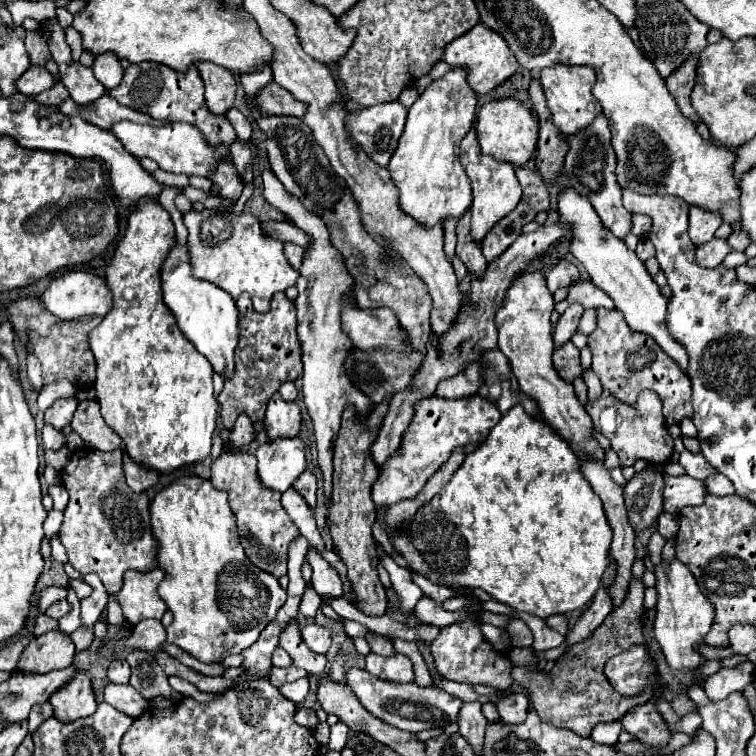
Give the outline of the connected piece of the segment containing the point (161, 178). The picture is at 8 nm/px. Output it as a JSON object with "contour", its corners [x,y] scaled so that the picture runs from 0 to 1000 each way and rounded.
{"contour":[[[209,222],[200,231],[210,242],[214,242],[217,249],[221,246],[241,246],[242,249],[246,249],[250,245],[250,235],[242,230],[229,230]]]}

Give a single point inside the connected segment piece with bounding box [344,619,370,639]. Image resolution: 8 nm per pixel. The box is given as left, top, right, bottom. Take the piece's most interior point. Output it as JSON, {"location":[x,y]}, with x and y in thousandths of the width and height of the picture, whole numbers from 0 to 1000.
{"location":[467,832]}

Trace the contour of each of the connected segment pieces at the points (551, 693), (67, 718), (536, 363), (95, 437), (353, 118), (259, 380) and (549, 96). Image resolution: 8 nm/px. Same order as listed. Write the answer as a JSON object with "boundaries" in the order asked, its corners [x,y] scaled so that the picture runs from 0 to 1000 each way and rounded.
{"boundaries":[[[[847,766],[833,771],[831,790],[825,798],[804,813],[804,819],[772,848],[757,853],[741,872],[735,872],[733,885],[725,893],[725,901],[720,901],[720,890],[701,890],[688,882],[677,885],[677,893],[683,893],[683,903],[698,911],[701,925],[709,935],[709,943],[720,956],[728,956],[733,962],[746,962],[767,975],[780,975],[783,964],[791,956],[802,954],[820,954],[833,938],[841,933],[854,930],[862,922],[865,903],[857,903],[849,917],[836,922],[823,922],[812,914],[812,909],[804,903],[799,893],[799,880],[807,869],[833,858],[836,853],[854,854],[856,849],[849,840],[849,795],[852,795],[852,774]]],[[[111,888],[85,909],[85,914],[74,914],[66,925],[71,935],[71,948],[82,956],[95,956],[108,948],[119,948],[127,940],[127,925],[119,909],[119,898]]],[[[704,358],[688,364],[677,380],[669,385],[669,396],[656,414],[656,435],[659,435],[659,462],[669,470],[680,499],[685,501],[688,515],[712,530],[712,538],[720,549],[720,557],[754,586],[759,597],[778,597],[786,607],[799,610],[799,597],[791,583],[783,578],[783,554],[767,530],[759,522],[757,507],[746,507],[735,496],[730,483],[730,427],[728,414],[733,411],[730,388],[722,380],[722,366],[717,358]]],[[[108,530],[98,546],[95,567],[111,581],[116,591],[127,591],[132,597],[151,597],[161,591],[161,581],[138,560],[130,533],[122,538],[122,533]]],[[[526,134],[460,147],[458,168],[468,189],[503,221],[511,221],[532,179],[537,142]]],[[[365,388],[354,414],[341,414],[333,406],[331,390],[317,390],[312,396],[315,406],[315,459],[312,459],[312,491],[307,499],[296,501],[296,515],[288,522],[291,552],[299,567],[310,565],[317,546],[325,546],[333,560],[347,557],[352,536],[360,520],[370,515],[376,504],[392,504],[399,493],[399,459],[392,443],[392,406],[376,390]]],[[[730,86],[717,91],[714,112],[722,126],[722,139],[730,147],[730,163],[746,176],[759,179],[767,168],[783,163],[783,157],[796,147],[791,131],[783,126],[783,112],[788,110],[788,99],[783,89],[757,89],[757,86]]]]}

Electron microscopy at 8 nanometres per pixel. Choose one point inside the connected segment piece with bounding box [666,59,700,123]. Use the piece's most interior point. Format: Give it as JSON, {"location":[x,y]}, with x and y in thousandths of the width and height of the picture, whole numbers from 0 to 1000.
{"location":[899,110]}

